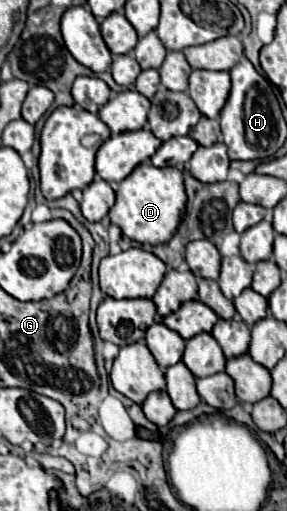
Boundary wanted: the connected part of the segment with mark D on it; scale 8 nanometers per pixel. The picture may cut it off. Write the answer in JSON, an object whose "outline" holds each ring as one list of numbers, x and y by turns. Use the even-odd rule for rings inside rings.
{"outline":[[140,163,124,181,118,183,116,203,108,217,132,241,138,241,140,245,160,245,168,243,176,233,184,207,186,193,182,173,176,167,158,169,152,163]]}

